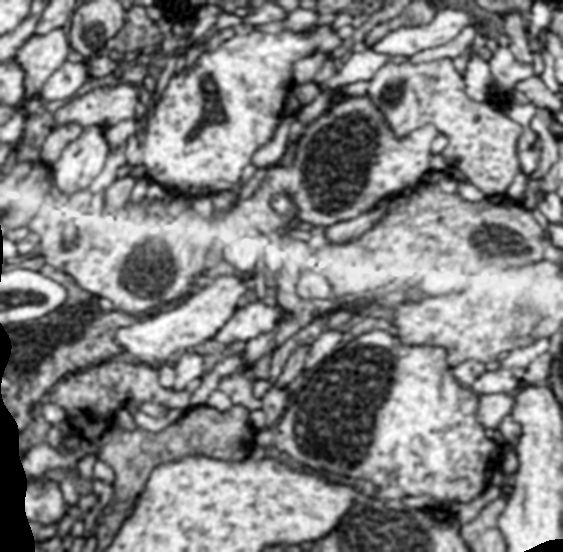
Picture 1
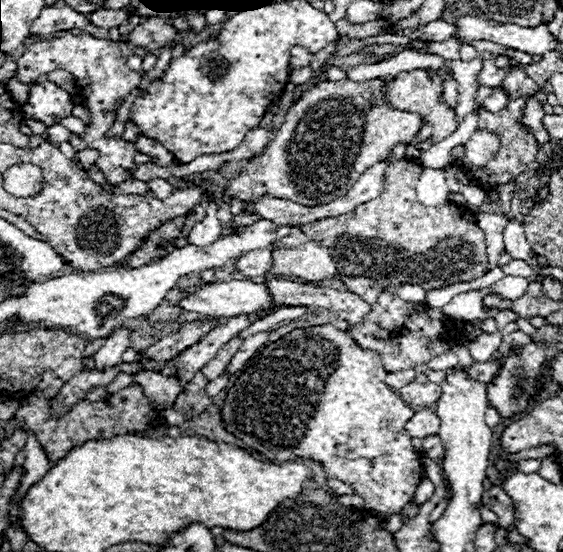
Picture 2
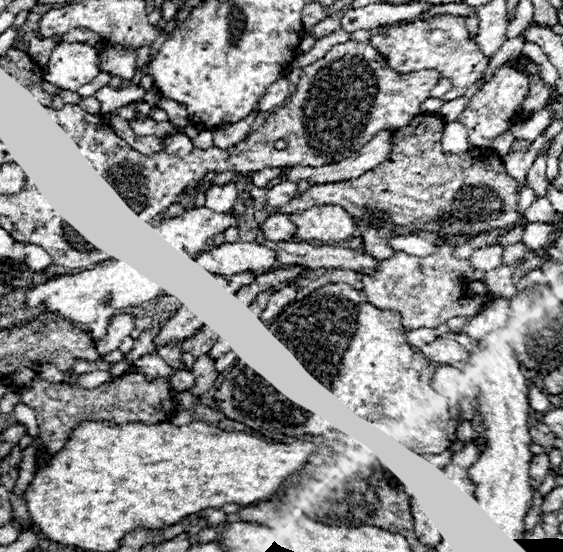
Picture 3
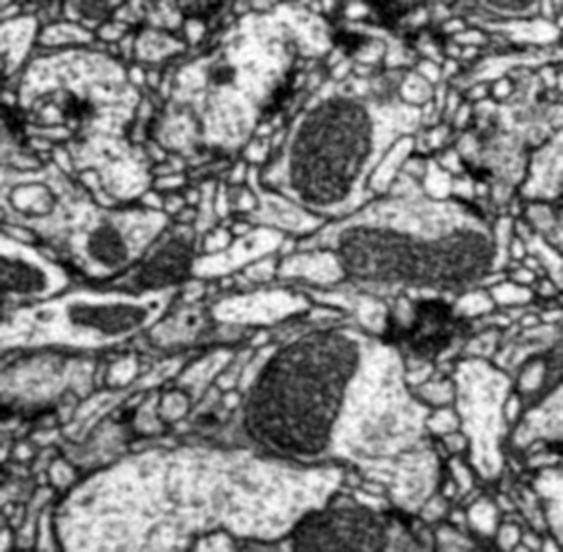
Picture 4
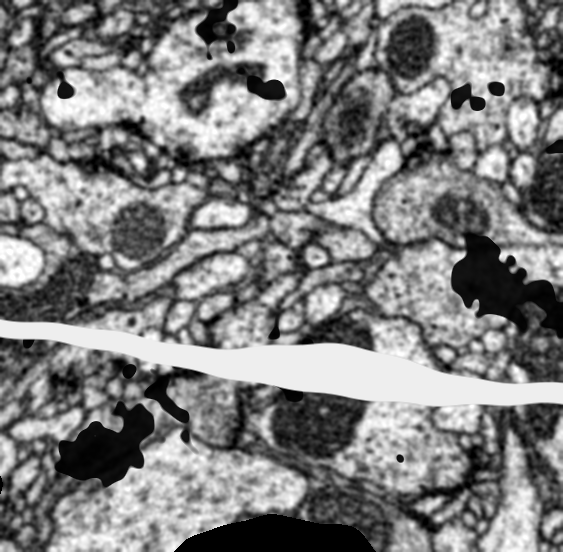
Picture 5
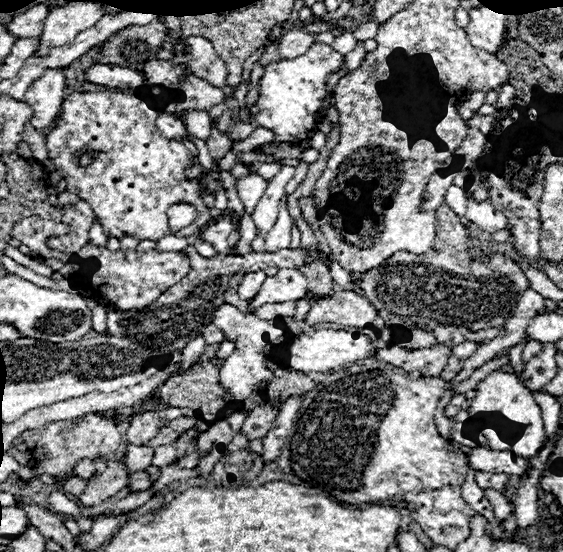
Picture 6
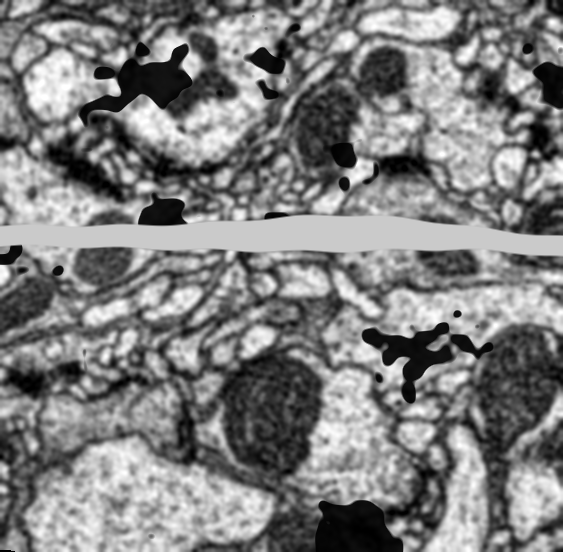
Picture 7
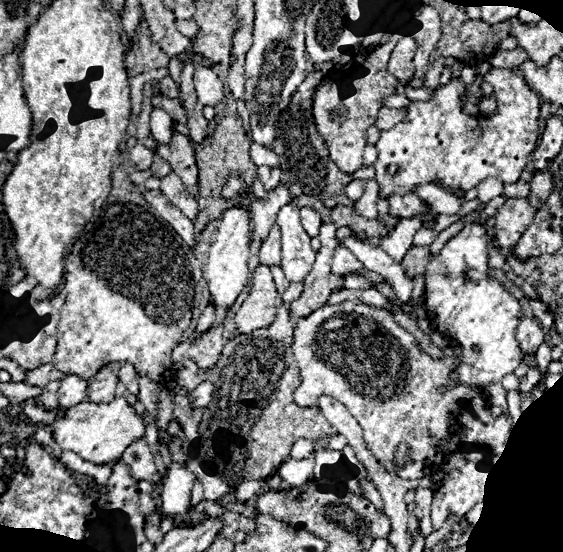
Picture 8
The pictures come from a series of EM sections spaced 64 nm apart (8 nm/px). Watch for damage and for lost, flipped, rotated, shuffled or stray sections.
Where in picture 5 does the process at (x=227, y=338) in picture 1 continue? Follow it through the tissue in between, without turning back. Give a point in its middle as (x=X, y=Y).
(x=219, y=272)

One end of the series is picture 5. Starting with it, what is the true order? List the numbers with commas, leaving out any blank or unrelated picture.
5, 7, 1, 3, 2, 4, 8, 6

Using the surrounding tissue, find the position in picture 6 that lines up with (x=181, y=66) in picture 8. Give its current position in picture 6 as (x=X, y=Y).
(x=139, y=450)

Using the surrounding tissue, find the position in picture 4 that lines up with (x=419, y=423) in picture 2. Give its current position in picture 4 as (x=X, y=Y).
(x=439, y=418)

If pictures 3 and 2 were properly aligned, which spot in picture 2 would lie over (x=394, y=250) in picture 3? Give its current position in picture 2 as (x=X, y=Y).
(x=376, y=291)

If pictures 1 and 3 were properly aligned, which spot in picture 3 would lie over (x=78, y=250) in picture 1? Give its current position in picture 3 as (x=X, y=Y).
(x=15, y=191)

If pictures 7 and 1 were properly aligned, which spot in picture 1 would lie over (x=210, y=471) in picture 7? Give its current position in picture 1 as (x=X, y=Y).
(x=272, y=467)

